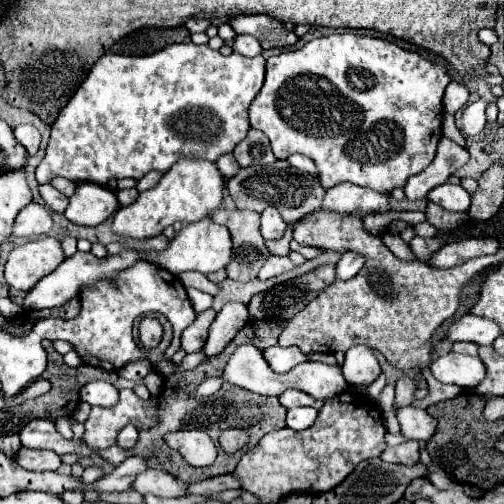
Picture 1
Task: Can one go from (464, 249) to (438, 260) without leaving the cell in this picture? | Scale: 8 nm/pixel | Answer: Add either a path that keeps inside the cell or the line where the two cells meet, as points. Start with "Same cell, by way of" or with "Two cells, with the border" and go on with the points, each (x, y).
Same cell, by way of (460, 248)

